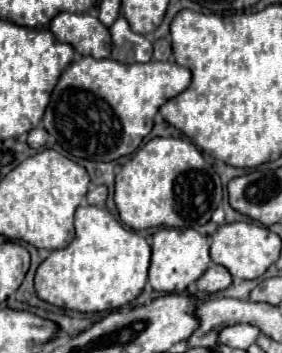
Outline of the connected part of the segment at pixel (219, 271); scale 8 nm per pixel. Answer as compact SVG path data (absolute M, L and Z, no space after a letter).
M211 265L201 279L197 281L197 289L203 293L221 293L231 285L231 273L223 265Z

